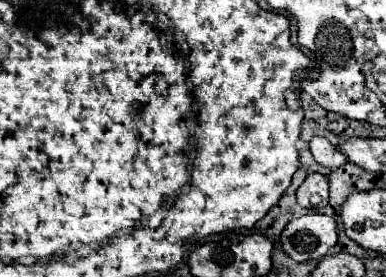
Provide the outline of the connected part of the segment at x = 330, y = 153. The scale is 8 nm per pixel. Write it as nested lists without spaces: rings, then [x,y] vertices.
[[[320,136],[312,138],[310,152],[312,152],[312,156],[314,156],[314,160],[318,164],[322,164],[322,166],[326,166],[330,170],[336,170],[338,166],[348,162],[348,158],[336,146],[332,146],[326,138],[320,138]]]

